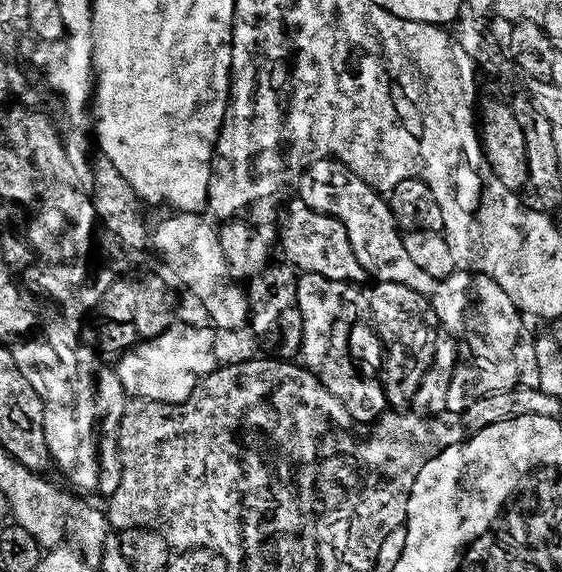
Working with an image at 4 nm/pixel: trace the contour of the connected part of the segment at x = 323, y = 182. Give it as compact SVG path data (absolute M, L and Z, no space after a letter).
M329 157L313 161L307 169L297 174L296 197L297 200L308 203L308 207L335 217L342 224L344 231L348 231L348 243L352 243L352 251L356 251L356 259L360 259L360 267L364 267L367 278L375 282L404 283L404 287L412 287L412 291L420 291L420 295L428 299L432 311L436 311L439 326L458 343L458 364L454 366L452 384L448 387L446 413L462 413L473 401L489 393L514 389L518 385L537 386L535 334L526 330L526 325L522 322L523 314L491 277L485 277L483 273L456 271L444 279L436 279L420 271L420 267L412 263L408 251L404 251L403 234L394 222L387 198L379 190L360 180L344 163Z

